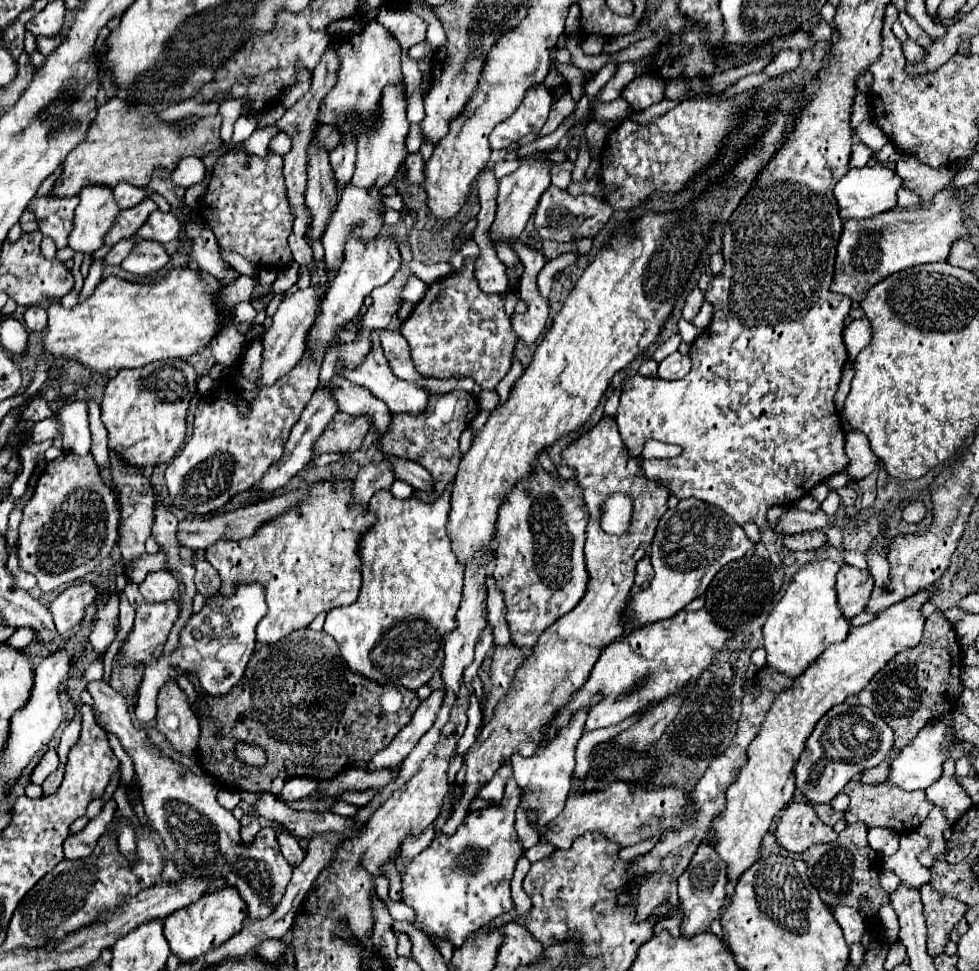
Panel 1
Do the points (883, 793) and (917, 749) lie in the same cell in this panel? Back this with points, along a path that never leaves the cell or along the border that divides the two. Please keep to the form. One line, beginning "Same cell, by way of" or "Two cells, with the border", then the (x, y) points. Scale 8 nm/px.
Two cells, with the border (887, 781), (890, 781), (891, 783), (894, 783), (895, 785), (898, 785), (900, 788), (903, 788), (907, 791), (925, 791)

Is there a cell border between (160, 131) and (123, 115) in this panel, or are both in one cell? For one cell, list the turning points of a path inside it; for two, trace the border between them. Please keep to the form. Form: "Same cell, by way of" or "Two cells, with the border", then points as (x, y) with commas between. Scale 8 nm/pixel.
Same cell, by way of (140, 133)

